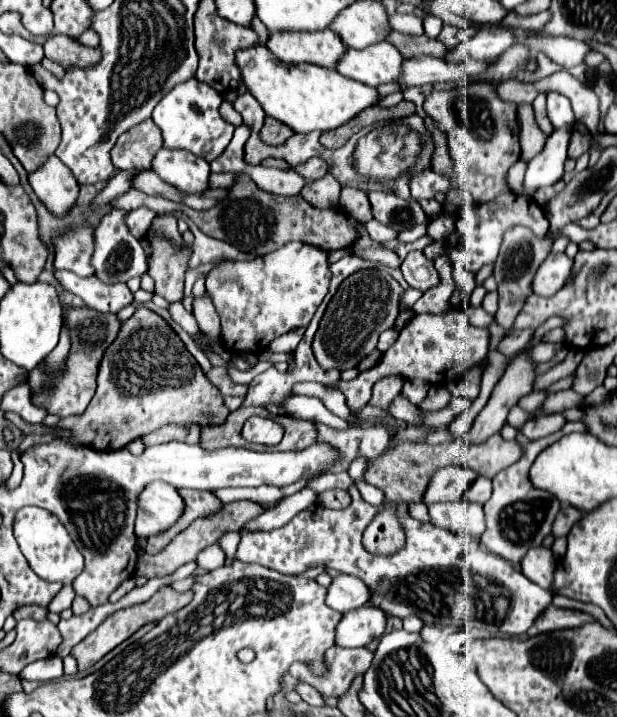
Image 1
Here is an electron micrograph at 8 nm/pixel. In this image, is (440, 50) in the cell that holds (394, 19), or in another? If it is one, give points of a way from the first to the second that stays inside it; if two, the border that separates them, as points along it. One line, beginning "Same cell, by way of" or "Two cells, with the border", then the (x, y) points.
Two cells, with the border (391, 31), (402, 32), (403, 34), (411, 36), (420, 36), (424, 33)

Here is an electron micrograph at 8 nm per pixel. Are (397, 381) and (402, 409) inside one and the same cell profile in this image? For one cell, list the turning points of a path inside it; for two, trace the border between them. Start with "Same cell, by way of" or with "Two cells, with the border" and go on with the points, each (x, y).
Two cells, with the border (386, 412), (387, 408), (390, 406), (390, 403), (401, 392), (403, 392)

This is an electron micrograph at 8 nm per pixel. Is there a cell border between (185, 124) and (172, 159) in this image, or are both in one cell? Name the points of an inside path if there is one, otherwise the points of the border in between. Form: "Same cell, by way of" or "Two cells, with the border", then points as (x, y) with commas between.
Two cells, with the border (163, 146), (172, 149), (188, 150), (189, 152), (192, 152), (195, 156), (200, 156), (202, 159), (205, 159), (208, 163), (210, 163)

